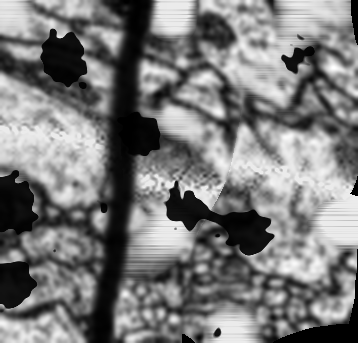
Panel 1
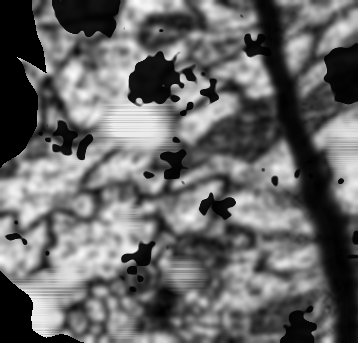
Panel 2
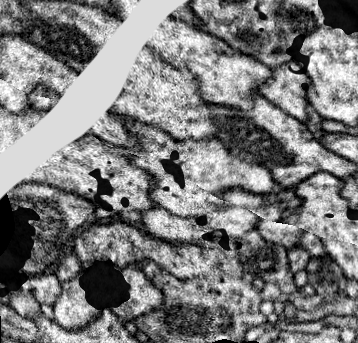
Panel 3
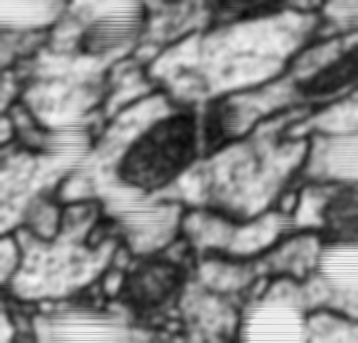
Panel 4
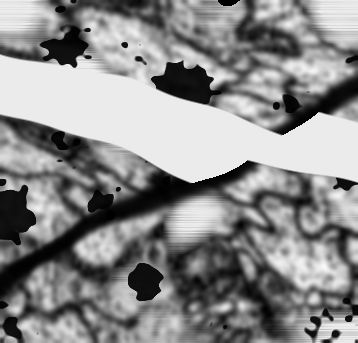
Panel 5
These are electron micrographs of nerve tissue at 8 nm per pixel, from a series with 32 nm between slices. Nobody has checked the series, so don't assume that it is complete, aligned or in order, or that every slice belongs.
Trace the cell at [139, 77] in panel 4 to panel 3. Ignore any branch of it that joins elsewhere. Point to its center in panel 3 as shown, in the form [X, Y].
[290, 90]

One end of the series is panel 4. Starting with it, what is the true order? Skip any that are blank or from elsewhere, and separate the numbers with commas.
4, 5, 2, 1, 3

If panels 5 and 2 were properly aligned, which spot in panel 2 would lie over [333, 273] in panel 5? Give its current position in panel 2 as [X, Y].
[71, 260]

